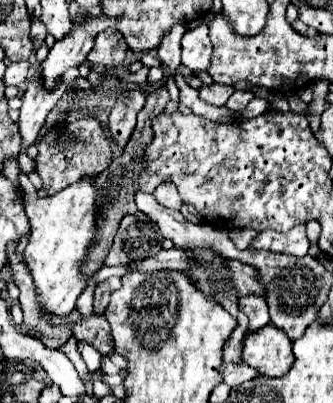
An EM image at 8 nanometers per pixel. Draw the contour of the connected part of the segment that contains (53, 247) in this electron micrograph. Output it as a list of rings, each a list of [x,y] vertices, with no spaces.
[[[23,174],[21,188],[27,192],[25,198],[25,212],[31,224],[31,236],[29,244],[23,250],[23,258],[27,268],[31,270],[35,288],[37,288],[37,302],[41,306],[43,320],[49,322],[51,316],[65,318],[73,308],[77,298],[87,286],[87,280],[83,278],[81,266],[89,252],[91,240],[95,238],[95,200],[97,200],[97,188],[95,182],[81,180],[55,196],[49,198],[37,198],[37,192],[29,178]]]

